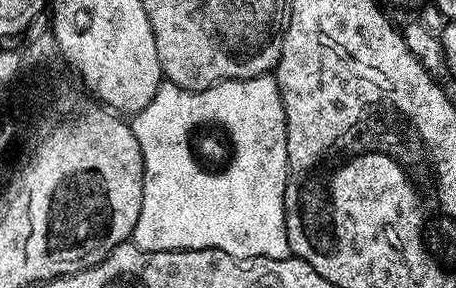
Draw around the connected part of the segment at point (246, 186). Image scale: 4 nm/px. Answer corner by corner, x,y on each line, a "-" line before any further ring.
271,74
259,75
253,79
228,79
225,83
215,83
207,87
205,91
187,91
167,81
161,82
158,93
146,109
142,109
131,120
130,126
134,137
138,137
138,143
144,157
144,192
142,193
142,213
138,217
138,225
132,230
131,242
147,251
193,251
194,249
222,249
222,253
230,253
235,259
287,259
290,252
288,238
286,237
286,217
284,216
284,198
286,197
286,185
288,184
288,158
286,157
286,109
282,105
280,90
275,78

